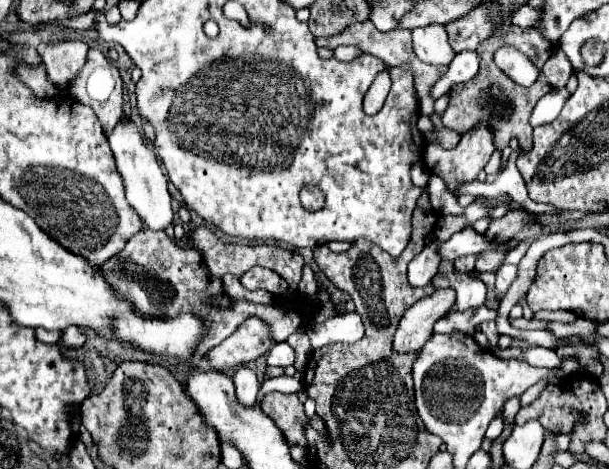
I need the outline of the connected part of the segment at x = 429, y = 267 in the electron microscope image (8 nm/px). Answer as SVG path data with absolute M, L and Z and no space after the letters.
M427 243L425 249L409 263L409 283L413 287L425 287L429 285L429 281L437 275L437 267L439 267L439 257L437 253L433 253L433 243Z

